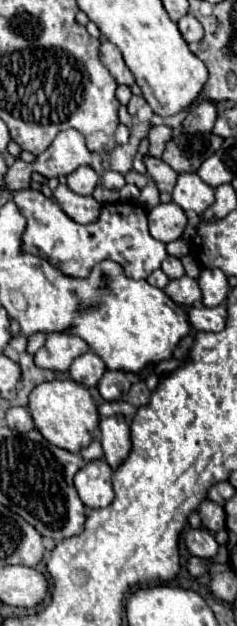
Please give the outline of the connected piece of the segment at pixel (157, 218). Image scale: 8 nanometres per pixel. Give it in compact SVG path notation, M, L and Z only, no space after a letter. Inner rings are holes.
M160 203L148 211L150 235L162 243L180 239L186 227L186 215L176 203Z

